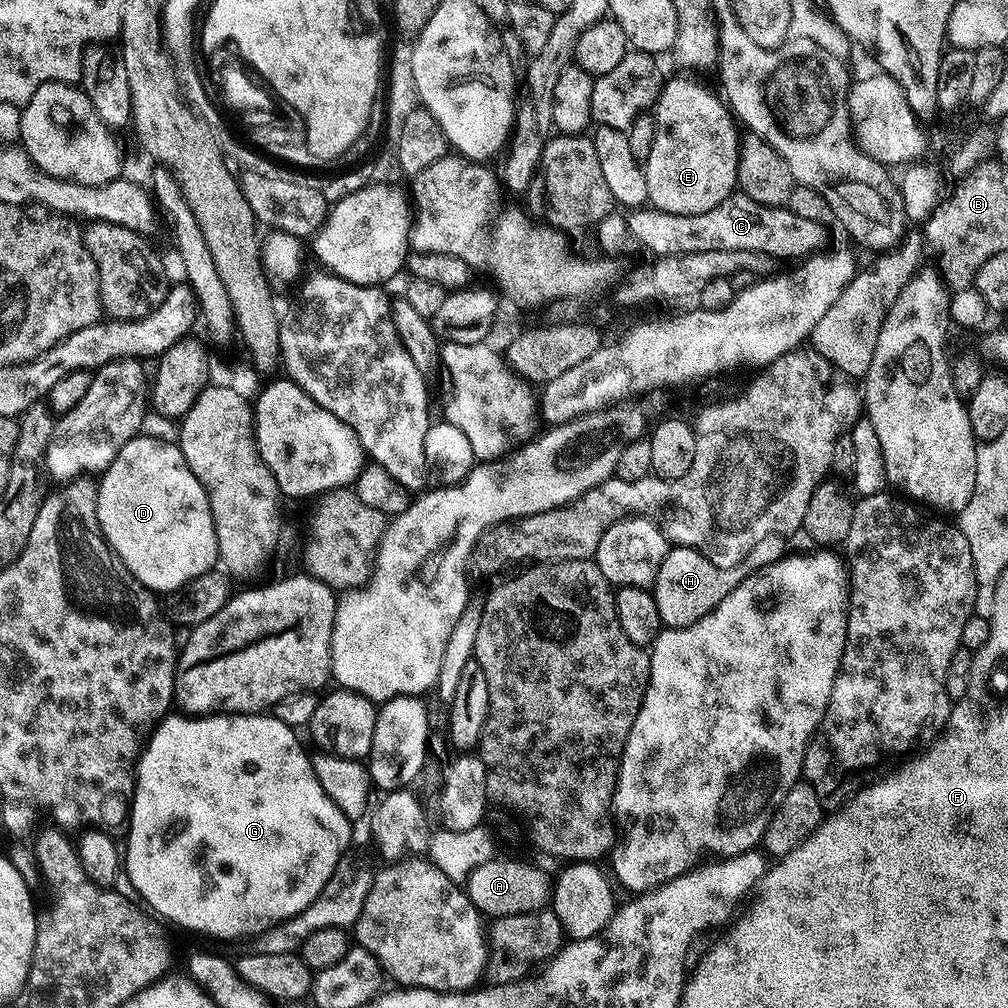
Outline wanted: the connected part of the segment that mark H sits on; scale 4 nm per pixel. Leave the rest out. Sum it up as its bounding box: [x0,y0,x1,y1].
[652,545,762,628]

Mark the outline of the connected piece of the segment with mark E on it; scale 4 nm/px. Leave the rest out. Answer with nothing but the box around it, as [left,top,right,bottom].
[642,75,742,214]

